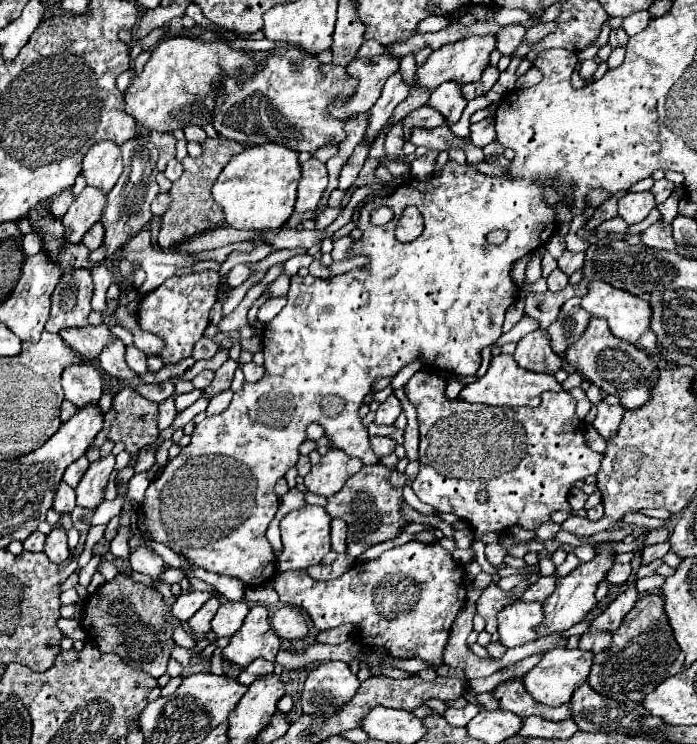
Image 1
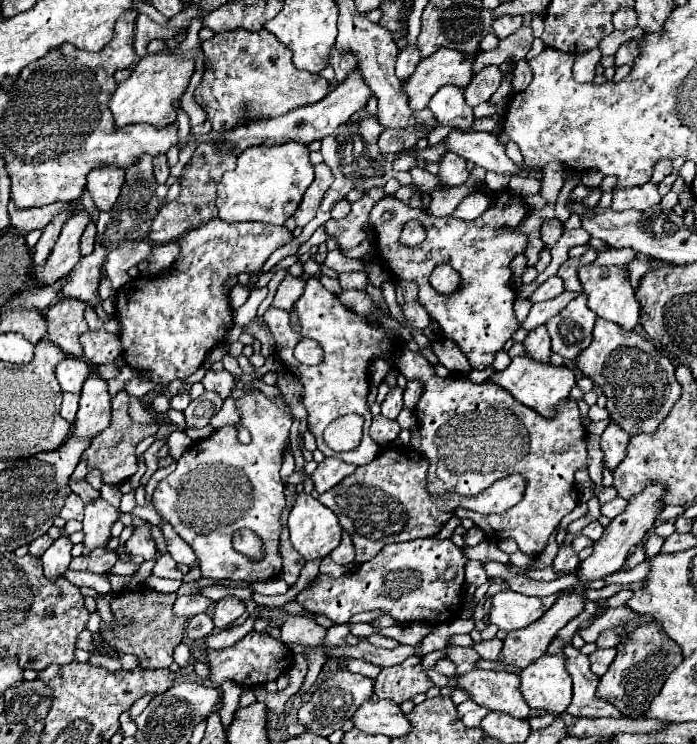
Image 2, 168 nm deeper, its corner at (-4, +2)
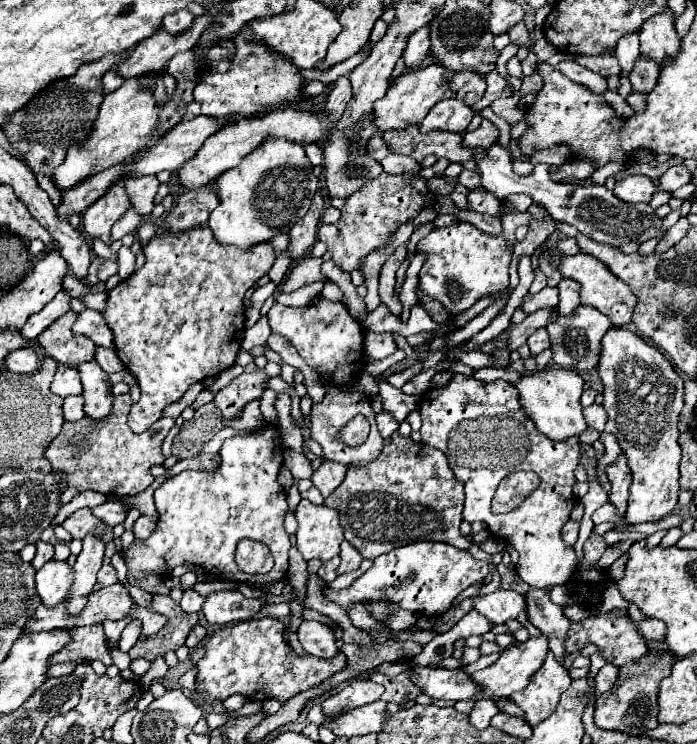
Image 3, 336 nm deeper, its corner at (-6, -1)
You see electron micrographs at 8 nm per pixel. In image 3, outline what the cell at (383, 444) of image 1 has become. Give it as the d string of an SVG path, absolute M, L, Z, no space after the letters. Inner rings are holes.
M380 411L378 415L376 415L376 421L378 421L378 431L380 431L380 435L386 439L386 437L390 437L394 431L398 431L398 421L388 413L388 411Z

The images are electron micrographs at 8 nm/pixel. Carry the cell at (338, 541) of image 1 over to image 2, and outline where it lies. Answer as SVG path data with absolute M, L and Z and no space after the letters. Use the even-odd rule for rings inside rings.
M342 534L342 542L338 544L338 548L334 548L330 552L330 558L336 562L336 564L350 564L354 562L354 546L352 546L352 538L350 534Z

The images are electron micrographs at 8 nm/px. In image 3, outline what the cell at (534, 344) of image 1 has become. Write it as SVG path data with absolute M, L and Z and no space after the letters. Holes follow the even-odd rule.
M542 327L542 329L538 329L534 335L530 335L530 337L528 337L528 347L530 347L530 353L532 353L532 355L538 355L538 353L542 353L544 349L550 349L548 331Z

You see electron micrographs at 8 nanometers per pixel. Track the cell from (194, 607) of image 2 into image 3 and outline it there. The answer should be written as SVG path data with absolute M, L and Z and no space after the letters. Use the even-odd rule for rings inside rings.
M186 589L184 595L182 595L182 599L180 599L180 607L186 613L198 613L200 605L204 605L204 597L200 597L194 589Z

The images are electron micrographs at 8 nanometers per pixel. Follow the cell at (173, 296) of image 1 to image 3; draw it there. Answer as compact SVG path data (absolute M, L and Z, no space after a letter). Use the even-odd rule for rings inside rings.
M208 225L190 231L164 231L144 245L144 265L128 279L120 281L106 295L102 309L104 321L114 331L114 345L124 367L136 377L142 391L140 401L128 413L128 425L134 433L144 433L162 417L166 405L178 401L190 385L214 377L234 365L244 339L244 293L256 279L268 275L274 265L274 249L270 243L260 243L250 251L240 251L232 245L220 245L212 237Z

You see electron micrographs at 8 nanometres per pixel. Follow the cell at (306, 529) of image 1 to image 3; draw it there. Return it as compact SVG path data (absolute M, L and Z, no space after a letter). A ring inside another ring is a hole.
M302 499L296 509L296 521L298 521L296 547L306 561L310 559L328 561L340 553L344 533L336 509L330 509L326 505L314 505L308 499Z

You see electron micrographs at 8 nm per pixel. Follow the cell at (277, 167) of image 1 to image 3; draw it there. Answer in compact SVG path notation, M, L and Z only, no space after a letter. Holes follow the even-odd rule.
M266 137L262 145L240 161L240 165L224 171L216 179L220 203L208 219L216 241L220 241L220 245L250 249L260 241L270 241L272 237L290 231L290 227L310 209L310 201L320 189L312 169L300 143Z

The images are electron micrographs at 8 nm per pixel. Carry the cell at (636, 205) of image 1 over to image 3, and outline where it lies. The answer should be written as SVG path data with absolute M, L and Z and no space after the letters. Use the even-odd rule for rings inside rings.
M626 175L616 181L614 195L626 203L648 203L654 193L654 183L646 175Z

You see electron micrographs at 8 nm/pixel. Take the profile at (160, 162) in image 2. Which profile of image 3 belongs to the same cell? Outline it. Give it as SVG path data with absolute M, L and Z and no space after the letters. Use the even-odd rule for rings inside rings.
M144 175L144 177L132 177L128 179L128 183L124 183L126 193L130 197L132 207L136 209L136 213L140 215L150 215L154 209L154 195L160 187L158 179L154 175Z

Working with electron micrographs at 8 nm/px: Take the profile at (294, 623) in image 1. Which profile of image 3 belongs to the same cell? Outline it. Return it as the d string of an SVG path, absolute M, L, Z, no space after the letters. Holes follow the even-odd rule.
M304 621L298 627L298 641L306 653L320 659L330 659L338 653L334 631L318 621Z

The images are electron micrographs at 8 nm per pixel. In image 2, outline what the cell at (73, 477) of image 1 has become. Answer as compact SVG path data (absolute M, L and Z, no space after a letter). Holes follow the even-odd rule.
M70 480L70 488L72 492L76 492L84 502L90 502L92 498L96 498L100 492L94 490L86 480Z

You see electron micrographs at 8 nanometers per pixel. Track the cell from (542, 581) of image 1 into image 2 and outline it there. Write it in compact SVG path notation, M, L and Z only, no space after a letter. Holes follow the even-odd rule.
M562 544L560 550L558 550L558 554L556 554L556 558L554 558L554 562L552 562L552 568L554 568L556 572L566 572L566 574L570 574L570 572L576 570L578 562L580 562L580 560L578 560L576 552L572 550L572 546L570 546L570 544Z

